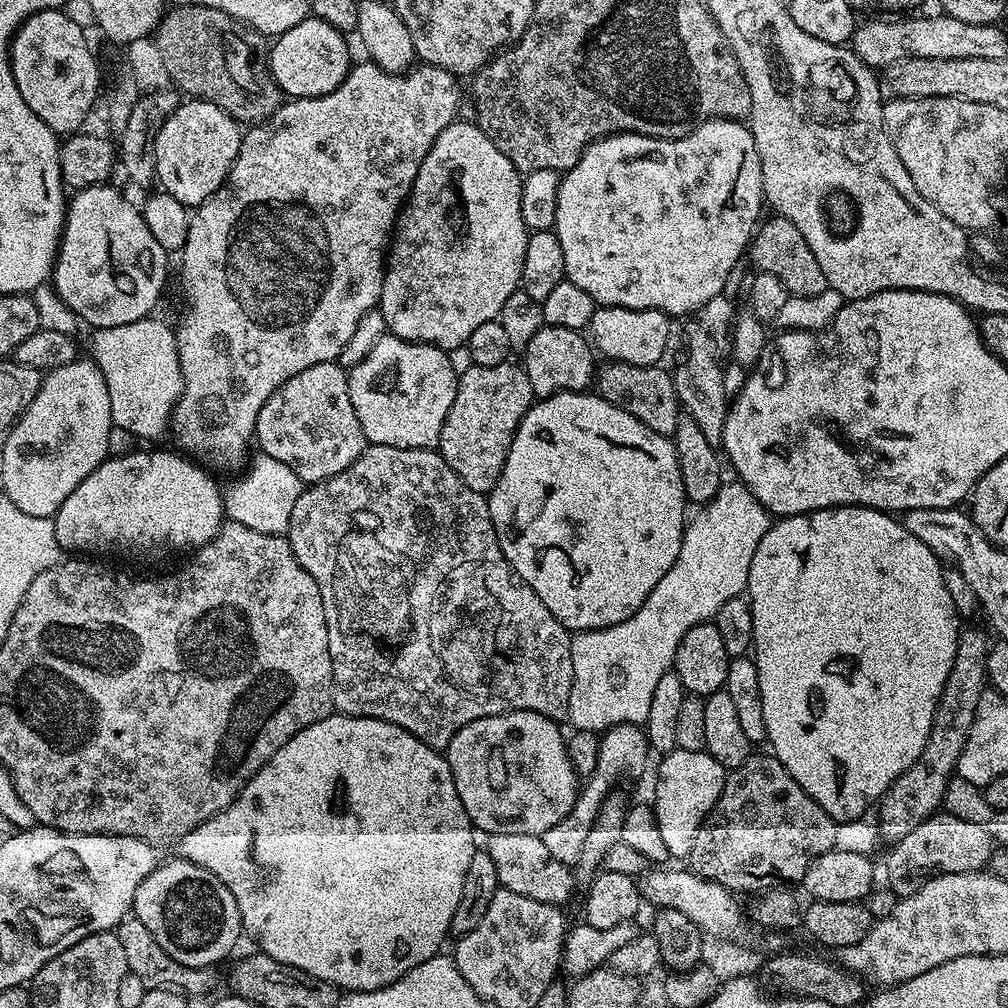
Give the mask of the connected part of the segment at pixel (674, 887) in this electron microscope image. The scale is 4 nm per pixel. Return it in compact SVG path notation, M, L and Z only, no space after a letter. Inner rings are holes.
M664 870L652 871L649 871L647 875L639 881L641 897L643 897L647 903L649 900L650 903L656 904L655 907L657 909L673 908L682 914L686 914L686 918L690 918L690 922L694 922L700 927L701 933L733 941L740 936L738 934L744 928L744 912L740 909L739 902L736 901L739 899L737 899L733 893L729 892L728 889L718 886L709 880L704 880L700 876L695 876L695 874L690 870L684 870L684 872L660 872Z

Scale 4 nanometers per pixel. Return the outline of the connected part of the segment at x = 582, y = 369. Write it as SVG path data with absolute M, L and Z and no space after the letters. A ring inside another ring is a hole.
M540 328L538 334L534 334L534 338L530 338L530 342L522 350L522 356L524 373L526 378L530 378L532 394L536 398L591 389L598 372L597 357L591 343L580 332L569 328Z

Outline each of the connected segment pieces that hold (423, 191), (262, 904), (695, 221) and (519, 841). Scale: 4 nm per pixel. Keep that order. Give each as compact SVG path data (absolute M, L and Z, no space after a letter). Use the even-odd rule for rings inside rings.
M454 122L438 134L434 146L430 146L430 154L422 162L418 174L412 183L412 192L408 195L406 203L401 207L400 215L396 217L394 231L390 237L390 251L386 256L384 281L382 282L382 294L378 305L382 318L386 318L388 332L403 340L414 340L422 344L432 344L435 348L457 348L468 343L464 332L468 329L468 317L470 314L498 314L502 306L506 306L506 298L514 294L520 288L520 275L522 274L522 262L526 258L526 242L529 238L528 227L522 222L522 202L520 201L521 173L515 166L490 142L490 138L480 125L475 122L460 124Z
M333 714L294 734L294 738L290 738L290 742L286 742L286 746L282 746L278 754L274 754L258 774L254 774L233 804L190 830L190 834L180 837L178 847L183 859L210 870L224 883L226 890L234 894L243 931L252 935L263 955L286 966L294 966L314 978L322 978L344 992L369 992L390 986L411 968L443 949L440 947L444 939L449 939L454 910L458 910L458 898L462 898L462 881L466 879L470 858L474 858L478 851L475 835L472 819L458 798L448 761L437 749L426 746L426 742L414 738L414 734L402 730L402 726L394 726L385 720Z
M707 120L704 124L698 125L689 136L683 136L681 140L659 140L653 136L643 136L637 132L618 132L614 136L606 136L602 140L595 140L591 146L582 154L582 158L578 158L578 162L573 168L568 169L560 177L560 185L558 186L558 206L556 207L556 223L554 231L558 242L562 242L562 258L566 258L566 270L564 275L570 282L574 282L574 286L578 286L582 290L586 290L586 294L590 294L590 298L596 300L597 305L606 308L633 308L634 310L658 310L659 312L668 313L669 317L688 316L691 312L699 313L715 295L723 293L728 287L728 275L732 272L732 267L740 260L740 255L749 251L752 243L752 237L757 231L758 225L761 223L760 207L765 207L764 199L764 183L762 182L762 162L758 162L758 146L754 146L754 138L752 137L751 127L747 123L739 120Z
M493 832L487 840L486 850L494 862L494 870L498 870L500 887L514 890L514 894L522 894L526 898L534 898L534 902L546 902L557 906L564 906L571 898L572 891L576 888L577 877L569 865L558 862L558 858L554 858L554 854L546 850L543 836Z

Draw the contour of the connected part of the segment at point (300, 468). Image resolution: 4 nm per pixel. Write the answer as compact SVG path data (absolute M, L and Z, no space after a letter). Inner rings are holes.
M333 362L310 366L310 370L294 374L262 406L254 440L259 451L290 466L305 485L342 474L366 447L358 414L354 414L354 402L350 402L348 372Z

